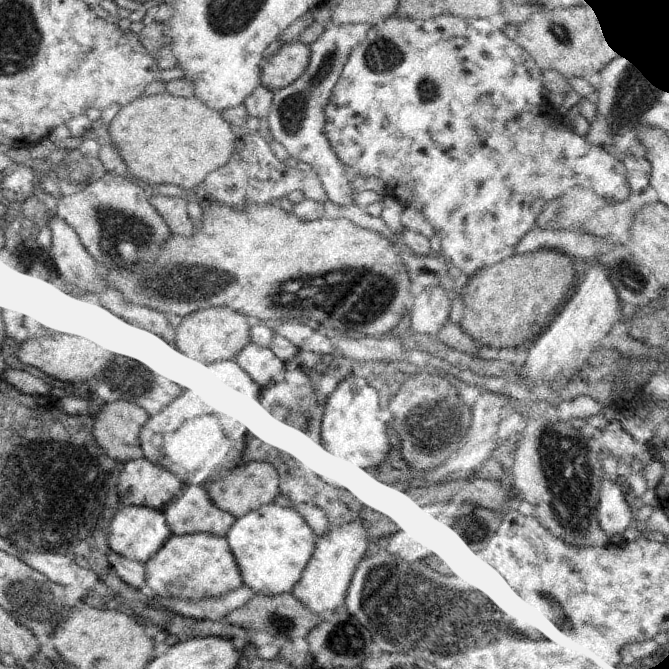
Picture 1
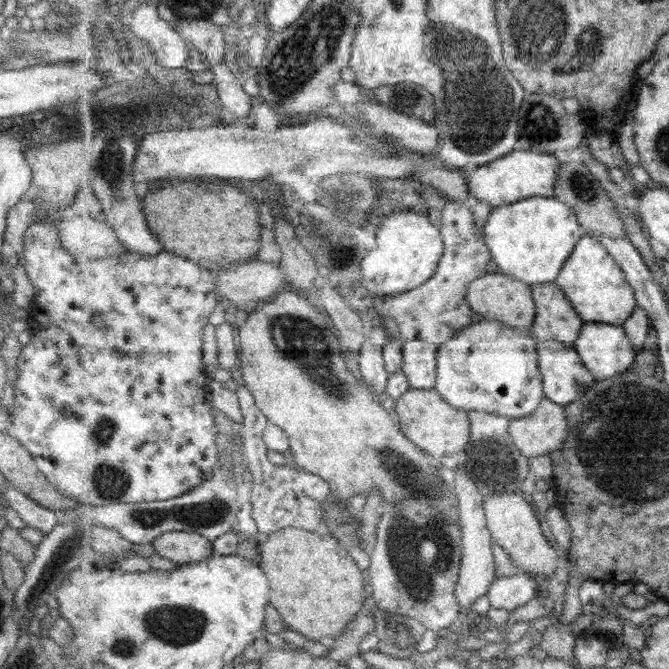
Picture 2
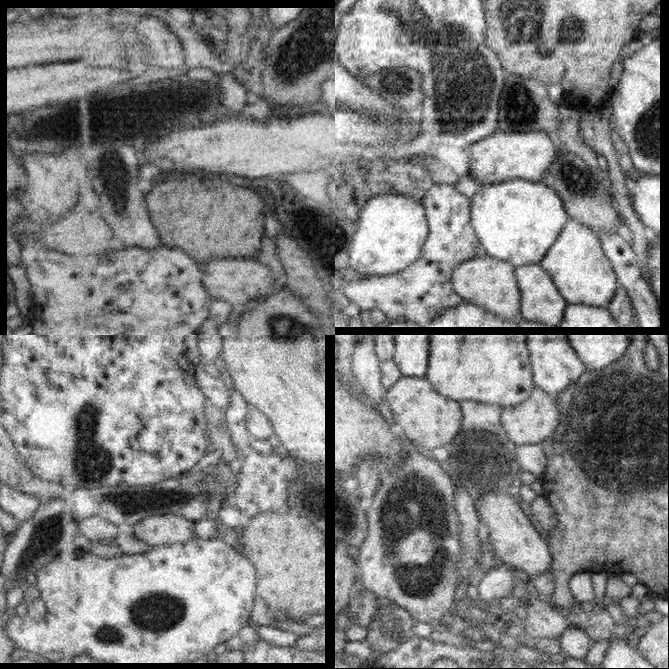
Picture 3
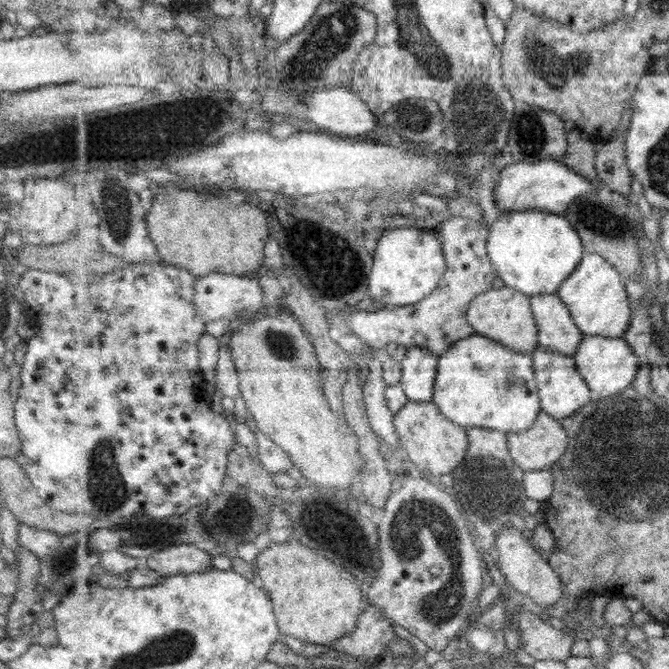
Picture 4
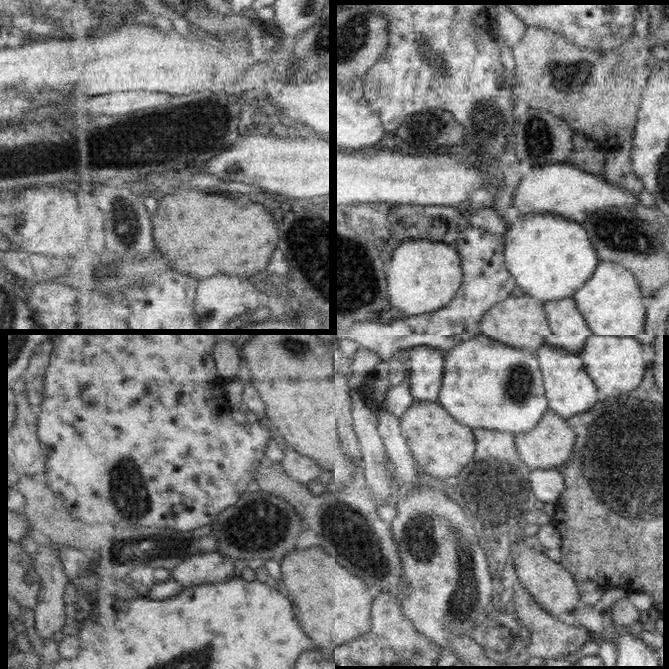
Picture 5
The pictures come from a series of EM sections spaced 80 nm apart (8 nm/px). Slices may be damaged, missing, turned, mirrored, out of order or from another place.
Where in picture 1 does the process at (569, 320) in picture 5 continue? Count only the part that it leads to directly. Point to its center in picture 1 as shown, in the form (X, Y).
(190, 513)

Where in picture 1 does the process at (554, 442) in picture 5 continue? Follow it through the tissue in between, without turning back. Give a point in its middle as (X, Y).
(118, 425)

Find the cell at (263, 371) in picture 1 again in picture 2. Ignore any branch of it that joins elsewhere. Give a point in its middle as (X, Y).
(420, 359)

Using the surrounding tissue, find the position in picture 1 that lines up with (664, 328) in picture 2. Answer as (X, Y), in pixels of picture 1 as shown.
(112, 595)

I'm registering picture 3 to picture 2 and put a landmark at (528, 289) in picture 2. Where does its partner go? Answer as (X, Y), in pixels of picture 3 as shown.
(510, 273)

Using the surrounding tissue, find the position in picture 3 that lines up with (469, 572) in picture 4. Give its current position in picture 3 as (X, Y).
(463, 545)

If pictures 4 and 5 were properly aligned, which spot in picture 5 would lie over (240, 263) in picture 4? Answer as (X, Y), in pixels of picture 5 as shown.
(244, 267)

